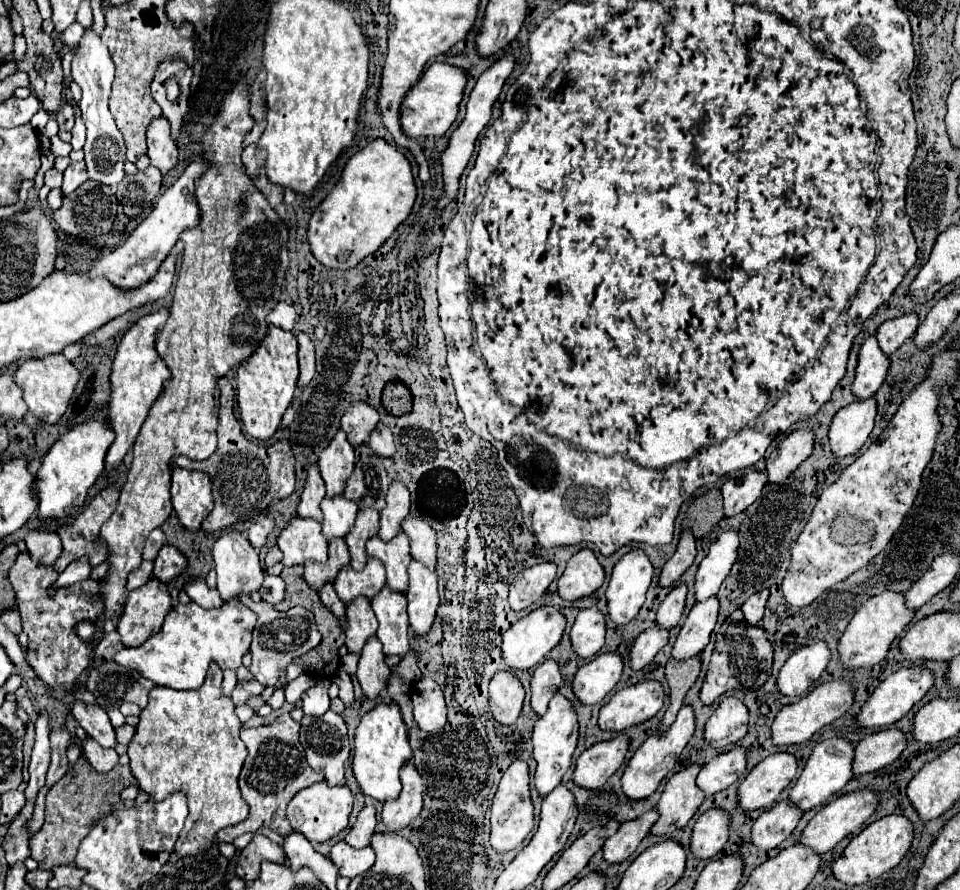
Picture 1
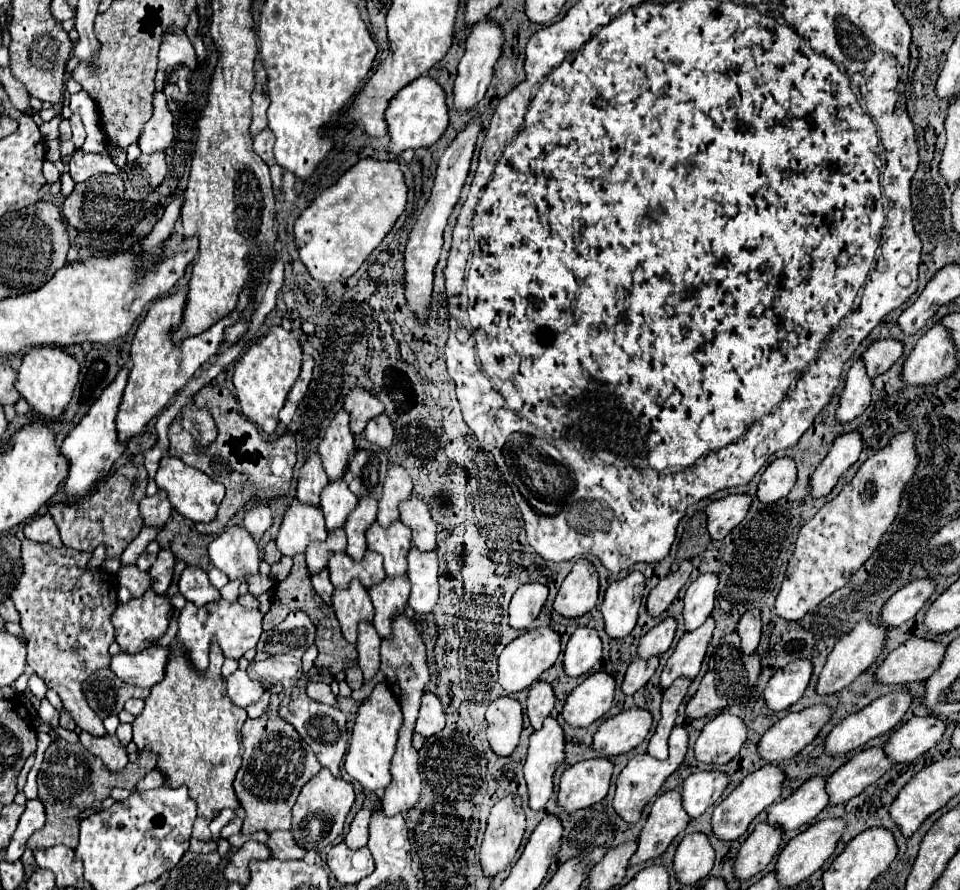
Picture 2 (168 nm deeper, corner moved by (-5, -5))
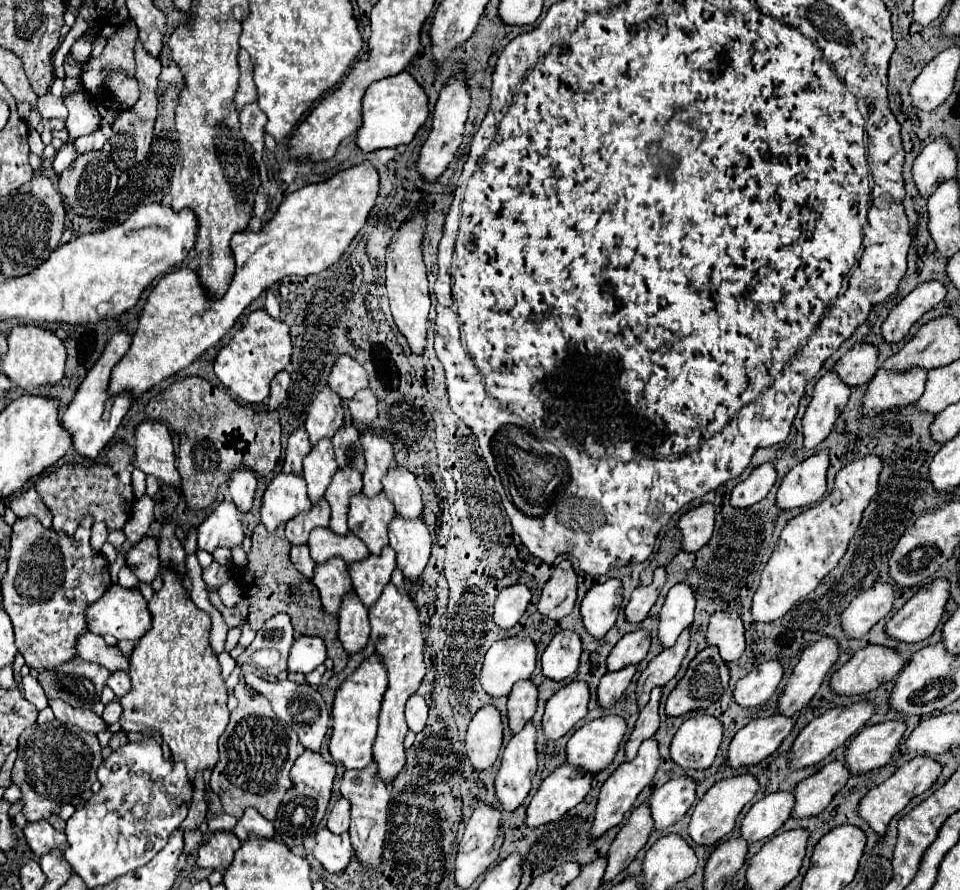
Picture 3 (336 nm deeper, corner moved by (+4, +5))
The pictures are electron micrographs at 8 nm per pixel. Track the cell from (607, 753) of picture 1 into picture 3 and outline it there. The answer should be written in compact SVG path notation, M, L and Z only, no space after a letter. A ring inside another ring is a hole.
M568 763L550 773L532 803L526 809L526 825L536 829L550 821L558 821L566 811L576 807L590 791L592 777L582 769L572 769Z

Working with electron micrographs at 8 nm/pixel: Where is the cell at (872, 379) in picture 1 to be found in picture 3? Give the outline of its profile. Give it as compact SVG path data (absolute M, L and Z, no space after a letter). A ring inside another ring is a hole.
M826 373L814 387L812 401L808 403L808 409L802 417L802 433L804 433L804 451L816 449L832 431L840 409L848 403L850 389L840 379L836 379L836 373Z

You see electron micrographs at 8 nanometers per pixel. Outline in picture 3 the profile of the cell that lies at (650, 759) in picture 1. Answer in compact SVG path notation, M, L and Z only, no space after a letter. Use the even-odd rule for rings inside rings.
M648 739L640 745L638 749L638 755L632 763L622 763L610 777L608 781L602 785L600 789L600 797L598 797L598 805L596 805L596 813L594 813L594 823L590 827L590 837L592 841L598 839L600 835L604 835L608 829L616 827L622 819L624 819L624 813L632 807L632 803L636 801L638 793L652 783L654 779L654 773L658 769L658 763L660 763L660 755L658 755L658 743L656 739Z

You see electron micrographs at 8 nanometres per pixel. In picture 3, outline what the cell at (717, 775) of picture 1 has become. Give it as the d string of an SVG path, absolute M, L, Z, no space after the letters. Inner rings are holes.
M676 777L654 789L648 797L648 807L654 819L654 829L666 829L678 823L684 813L694 805L696 781L690 777Z

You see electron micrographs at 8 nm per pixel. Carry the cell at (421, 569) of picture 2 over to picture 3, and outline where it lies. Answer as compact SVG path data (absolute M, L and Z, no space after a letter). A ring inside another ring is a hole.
M396 515L388 525L388 537L390 547L396 551L396 561L404 577L416 581L428 563L432 545L432 537L424 525L424 519L406 519L402 515Z

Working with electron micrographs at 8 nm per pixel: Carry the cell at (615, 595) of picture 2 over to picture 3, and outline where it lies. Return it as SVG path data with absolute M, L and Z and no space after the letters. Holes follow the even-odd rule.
M608 579L606 583L596 583L580 603L580 615L584 629L594 637L602 639L614 625L620 611L622 583L618 579Z

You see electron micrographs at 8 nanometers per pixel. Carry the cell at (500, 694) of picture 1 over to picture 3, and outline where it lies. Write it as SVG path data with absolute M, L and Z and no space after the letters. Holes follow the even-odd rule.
M486 705L472 717L464 747L474 771L484 771L494 765L502 751L502 721L496 707Z

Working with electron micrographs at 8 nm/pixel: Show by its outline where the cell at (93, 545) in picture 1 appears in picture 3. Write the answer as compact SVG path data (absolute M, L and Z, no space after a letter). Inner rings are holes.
M114 443L104 451L92 465L62 465L56 471L42 475L36 481L36 491L40 493L44 505L52 511L52 527L72 535L80 523L80 517L90 513L96 521L104 521L110 531L120 529L134 505L134 493L130 485L130 475L134 465L130 463L132 451L124 449L120 443Z

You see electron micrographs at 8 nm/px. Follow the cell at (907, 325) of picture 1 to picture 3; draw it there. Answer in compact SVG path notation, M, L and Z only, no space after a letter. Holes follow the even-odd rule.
M858 343L842 359L836 361L832 371L848 387L864 385L878 371L878 349L868 343Z

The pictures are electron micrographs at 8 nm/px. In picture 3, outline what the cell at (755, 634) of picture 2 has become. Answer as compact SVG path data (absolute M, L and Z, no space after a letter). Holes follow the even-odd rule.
M720 611L710 617L706 643L718 647L724 663L736 661L744 653L744 625L736 611Z

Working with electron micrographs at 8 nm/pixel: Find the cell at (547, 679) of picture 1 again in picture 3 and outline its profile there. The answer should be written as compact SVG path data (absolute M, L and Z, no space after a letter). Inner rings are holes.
M526 679L518 681L510 695L508 695L508 729L510 733L518 733L536 713L536 699L538 699L538 689L536 685Z

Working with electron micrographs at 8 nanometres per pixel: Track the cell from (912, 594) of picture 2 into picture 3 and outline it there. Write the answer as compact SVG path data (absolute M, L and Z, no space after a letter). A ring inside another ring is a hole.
M876 583L872 589L860 593L856 599L850 601L850 605L840 613L840 625L846 627L846 639L860 639L862 635L866 635L870 631L872 625L876 625L880 619L884 619L894 603L894 587L888 583Z

